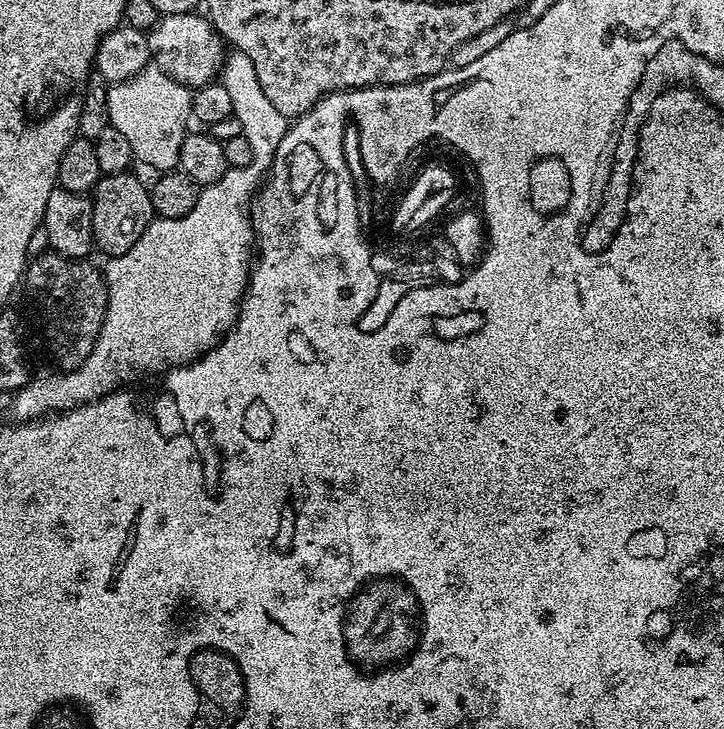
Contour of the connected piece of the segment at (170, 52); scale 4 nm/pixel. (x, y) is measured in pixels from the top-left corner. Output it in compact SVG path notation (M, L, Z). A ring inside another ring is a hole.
M187 12L160 16L147 37L155 67L162 69L170 79L189 90L213 83L224 67L226 44L220 33L212 27L212 21L207 15Z

